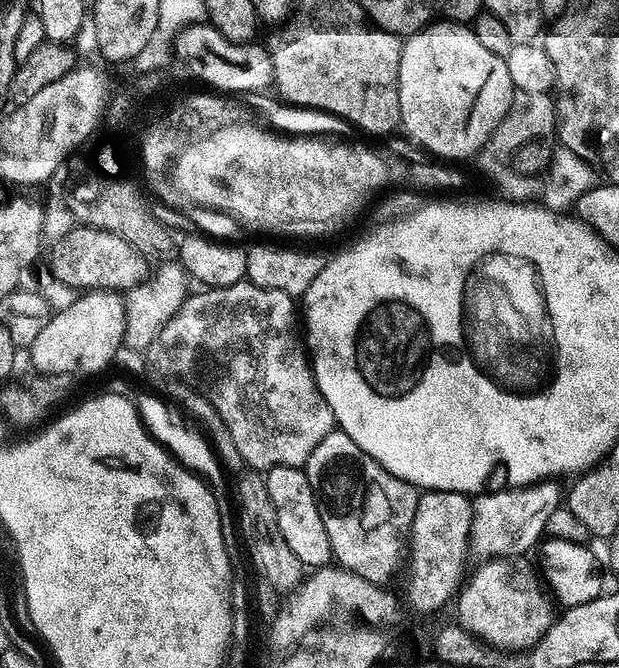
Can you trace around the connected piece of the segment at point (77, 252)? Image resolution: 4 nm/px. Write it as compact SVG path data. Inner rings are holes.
M72 226L52 248L52 276L60 284L78 290L127 290L149 279L150 261L126 238L106 230Z

